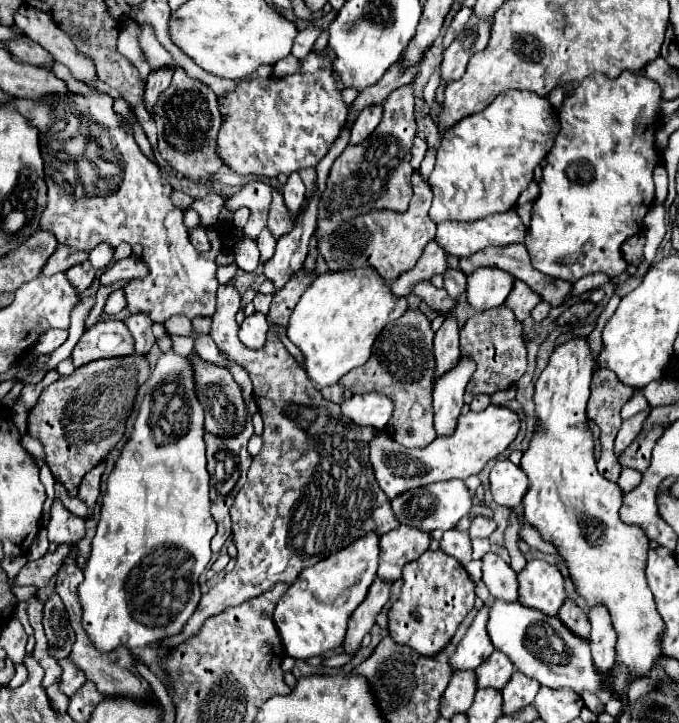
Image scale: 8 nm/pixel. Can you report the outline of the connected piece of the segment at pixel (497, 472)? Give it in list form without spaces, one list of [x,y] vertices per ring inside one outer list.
[[[509,459],[495,463],[495,467],[491,469],[491,475],[489,475],[489,481],[491,481],[493,499],[499,505],[505,505],[509,509],[513,509],[521,503],[527,483],[529,483],[523,469],[515,463],[511,463]]]

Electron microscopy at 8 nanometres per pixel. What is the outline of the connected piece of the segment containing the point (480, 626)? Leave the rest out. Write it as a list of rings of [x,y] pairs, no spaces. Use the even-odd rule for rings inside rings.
[[[485,603],[471,627],[467,629],[465,637],[459,641],[455,655],[451,657],[453,661],[453,669],[477,669],[477,665],[481,665],[491,653],[493,653],[493,643],[489,641],[489,633],[487,633],[487,619],[489,619],[489,605]]]

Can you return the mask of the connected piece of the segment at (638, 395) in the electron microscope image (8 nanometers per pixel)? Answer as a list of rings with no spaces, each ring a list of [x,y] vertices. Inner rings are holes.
[[[635,389],[633,397],[622,407],[621,417],[623,420],[629,419],[637,413],[645,410],[649,403],[642,394],[641,389]]]

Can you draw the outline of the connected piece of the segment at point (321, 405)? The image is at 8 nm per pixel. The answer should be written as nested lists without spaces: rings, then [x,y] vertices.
[[[301,267],[297,273],[293,273],[293,277],[281,289],[273,293],[271,311],[267,315],[269,324],[267,343],[263,349],[259,350],[247,348],[238,339],[239,325],[235,316],[241,305],[237,289],[231,283],[219,285],[217,289],[217,313],[213,317],[211,337],[215,339],[219,351],[225,351],[227,357],[235,359],[251,373],[251,379],[255,385],[253,397],[259,405],[259,413],[263,415],[265,431],[263,431],[263,449],[259,455],[253,457],[253,463],[247,473],[247,483],[237,493],[235,503],[231,507],[233,541],[237,545],[237,565],[219,581],[219,585],[211,587],[201,597],[197,613],[185,623],[187,637],[195,635],[207,617],[217,615],[225,611],[227,607],[241,605],[253,597],[259,597],[279,581],[293,583],[301,569],[315,565],[317,561],[345,549],[359,537],[365,537],[367,533],[383,535],[399,527],[399,521],[395,519],[391,511],[389,497],[377,485],[373,477],[373,467],[369,463],[369,441],[375,429],[353,425],[353,421],[345,419],[337,403],[323,399],[317,385],[307,377],[307,371],[295,361],[295,357],[285,349],[283,341],[279,339],[277,329],[287,327],[293,307],[297,305],[299,297],[313,283],[315,277],[317,277],[315,271],[307,273]]]

